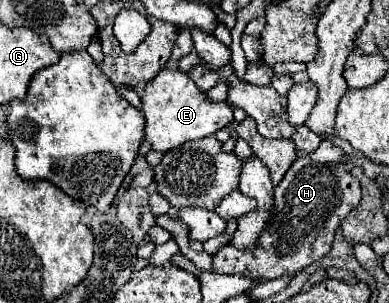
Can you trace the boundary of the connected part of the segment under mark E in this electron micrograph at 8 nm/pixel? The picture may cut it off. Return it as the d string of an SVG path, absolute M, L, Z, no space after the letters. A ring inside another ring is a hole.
M165 67L153 81L145 85L141 109L145 115L145 139L151 143L151 149L163 153L183 145L185 141L209 137L233 121L233 107L229 107L227 101L209 101L205 93L187 77L187 73L177 67Z

